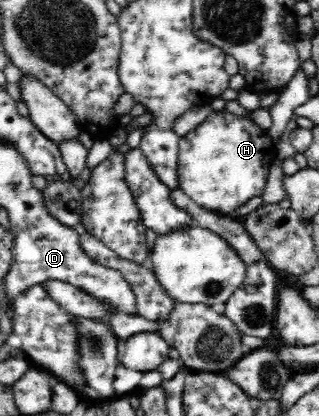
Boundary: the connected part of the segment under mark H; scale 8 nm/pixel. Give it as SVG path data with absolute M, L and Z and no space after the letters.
M227 109L213 111L195 130L179 138L178 174L180 189L199 207L221 216L234 218L237 210L245 206L255 196L261 196L269 170L273 164L276 145L268 131L260 128L250 116L237 115Z

